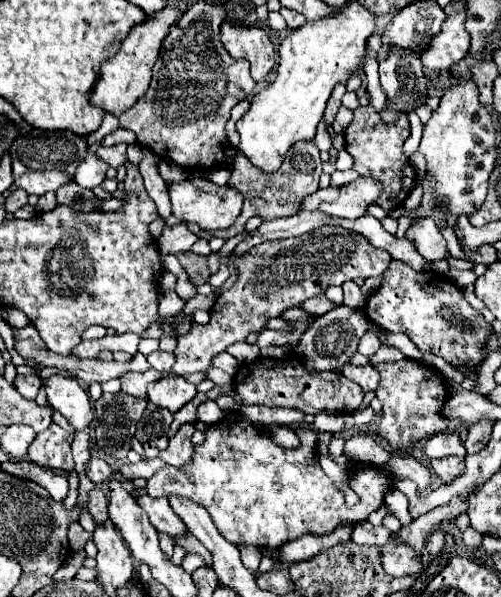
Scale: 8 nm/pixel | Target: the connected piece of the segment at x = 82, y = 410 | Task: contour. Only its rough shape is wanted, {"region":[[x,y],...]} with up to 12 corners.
{"region":[[55,374],[45,390],[49,404],[75,432],[95,414],[77,380]]}

